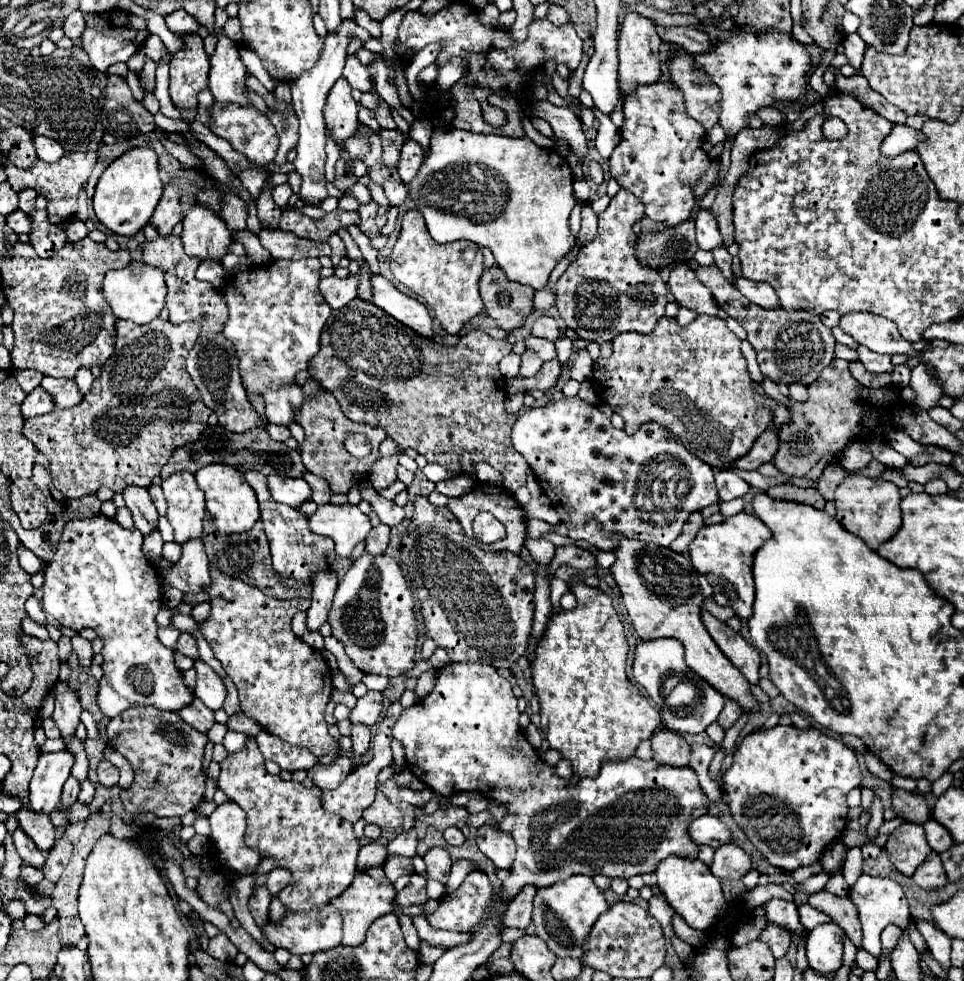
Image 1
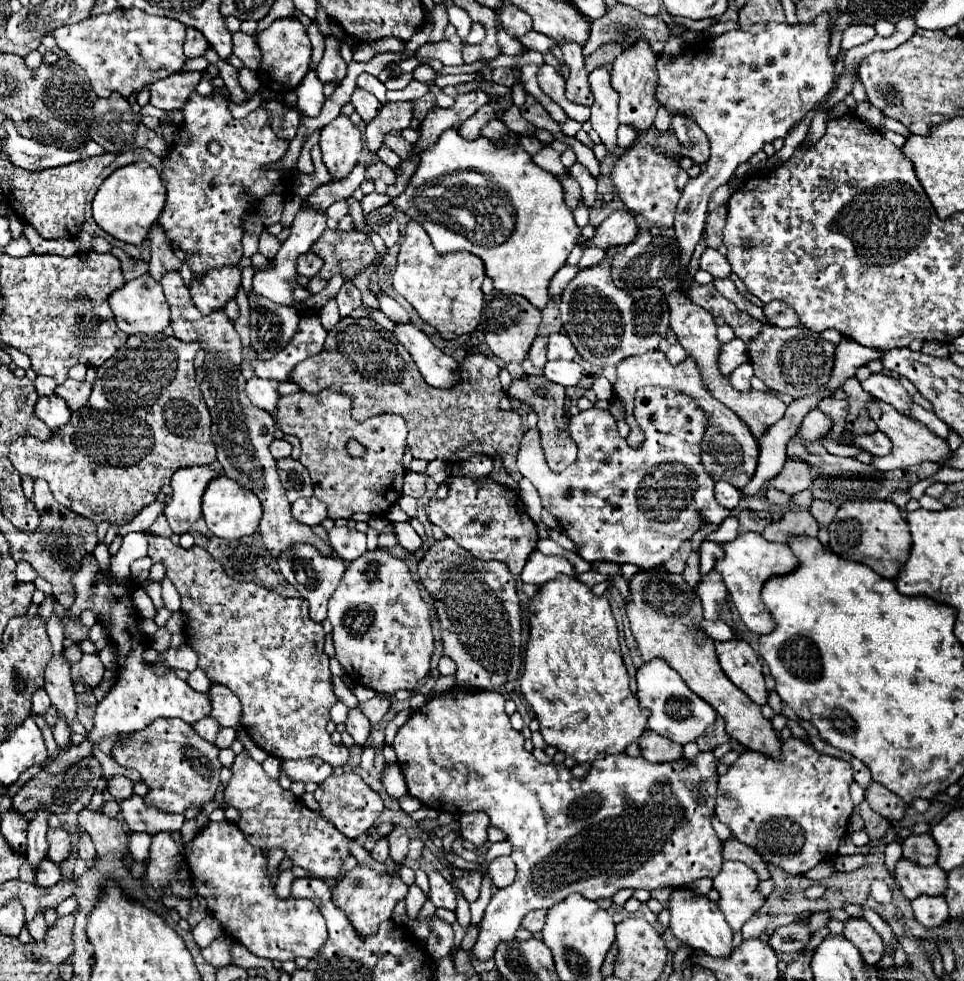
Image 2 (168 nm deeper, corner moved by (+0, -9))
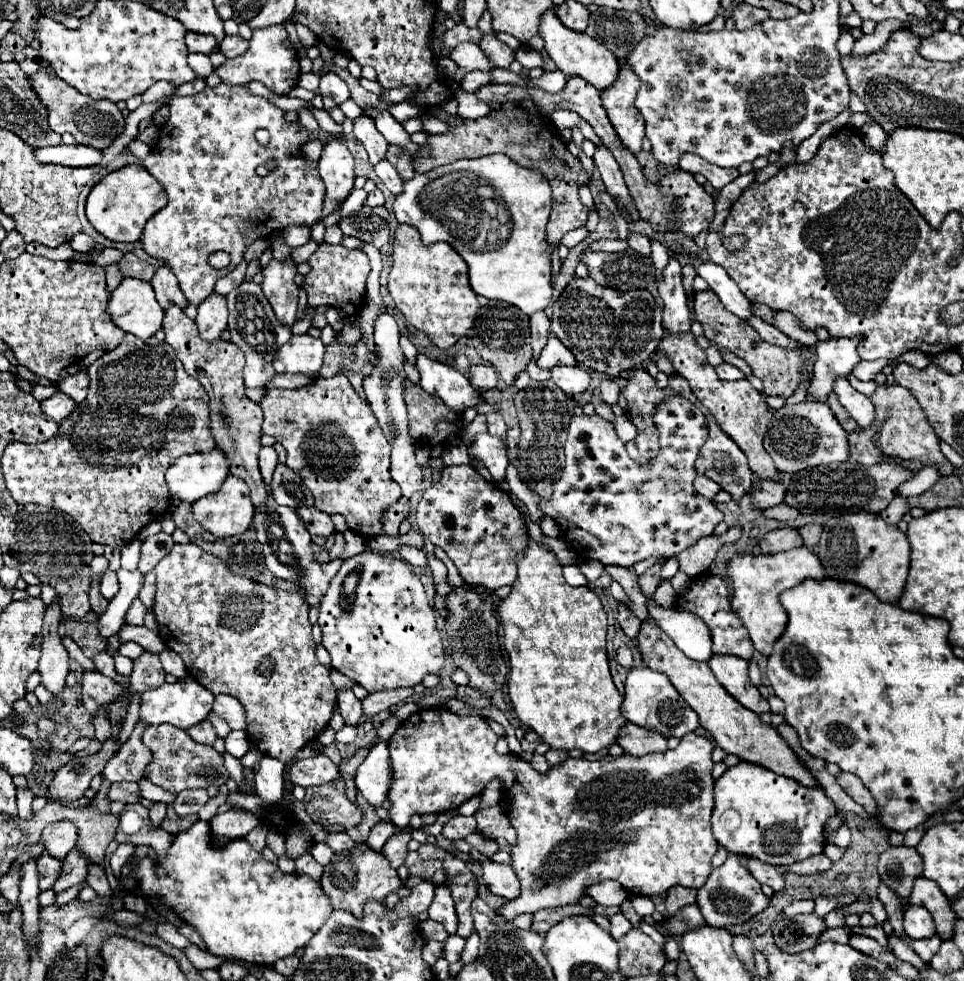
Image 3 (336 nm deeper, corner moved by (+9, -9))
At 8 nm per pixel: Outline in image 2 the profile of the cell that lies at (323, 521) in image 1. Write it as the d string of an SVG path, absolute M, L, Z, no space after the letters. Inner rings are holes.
M332 527L328 531L328 543L336 555L348 565L366 551L366 533L348 527Z

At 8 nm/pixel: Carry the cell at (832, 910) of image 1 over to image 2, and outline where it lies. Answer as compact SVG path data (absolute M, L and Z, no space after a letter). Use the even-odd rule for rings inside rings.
M848 917L844 921L844 937L858 947L860 955L864 957L864 961L868 961L868 965L876 965L880 961L882 939L864 919Z

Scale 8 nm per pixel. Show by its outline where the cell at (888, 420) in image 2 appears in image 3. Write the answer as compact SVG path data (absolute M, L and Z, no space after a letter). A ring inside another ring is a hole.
M845 377L835 379L833 393L837 395L837 399L845 407L845 411L855 419L857 425L861 425L861 427L871 425L871 419L875 419L875 407L871 405L869 397L855 391Z

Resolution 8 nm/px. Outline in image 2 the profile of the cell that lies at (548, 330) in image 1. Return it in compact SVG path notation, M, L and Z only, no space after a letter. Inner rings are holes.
M550 333L548 335L548 359L568 359L572 361L578 355L576 347L564 333Z

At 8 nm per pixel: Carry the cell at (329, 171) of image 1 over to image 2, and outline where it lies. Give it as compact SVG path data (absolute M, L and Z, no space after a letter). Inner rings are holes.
M353 197L346 199L349 206L349 214L352 219L354 219L354 227L358 231L362 231L362 221L364 221L364 215L362 215L362 208L359 201L355 200Z

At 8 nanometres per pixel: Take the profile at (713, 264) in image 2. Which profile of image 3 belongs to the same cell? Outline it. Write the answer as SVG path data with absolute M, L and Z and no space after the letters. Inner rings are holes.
M705 261L703 265L699 265L697 275L701 275L711 291L721 299L721 303L725 305L727 311L735 313L739 319L749 321L753 317L753 309L751 309L751 301L739 291L739 287L733 283L733 279L727 275L727 271L723 271L719 265Z

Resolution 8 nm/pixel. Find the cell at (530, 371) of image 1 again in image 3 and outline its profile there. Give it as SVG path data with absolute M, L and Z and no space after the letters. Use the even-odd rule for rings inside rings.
M537 311L535 315L531 315L531 347L533 347L533 355L537 357L541 353L541 349L547 345L549 339L549 317L545 311Z

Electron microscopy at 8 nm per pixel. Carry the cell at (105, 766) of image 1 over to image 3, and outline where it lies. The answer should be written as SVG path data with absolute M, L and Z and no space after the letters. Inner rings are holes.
M113 783L109 789L109 799L121 803L139 803L141 789L137 783Z

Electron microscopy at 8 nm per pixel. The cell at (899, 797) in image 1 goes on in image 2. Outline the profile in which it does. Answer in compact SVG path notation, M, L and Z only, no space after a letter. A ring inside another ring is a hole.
M872 783L866 789L866 799L868 799L868 805L876 813L880 813L882 817L886 817L888 821L900 821L904 817L904 813L906 813L904 801L900 797L896 797L892 791L884 789L882 785Z

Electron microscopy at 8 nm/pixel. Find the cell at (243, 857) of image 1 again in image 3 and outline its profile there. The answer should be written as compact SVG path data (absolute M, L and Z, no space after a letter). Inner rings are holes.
M201 819L195 821L189 829L175 835L167 855L159 863L155 863L149 855L137 857L133 845L121 843L111 855L111 869L113 875L123 881L127 895L157 899L163 907L175 911L187 925L191 925L201 935L211 955L235 957L257 965L271 965L277 959L293 955L295 949L305 947L333 911L329 897L319 881L297 871L283 873L275 863L265 861L263 855L257 853L245 839L235 839L225 847L215 849L211 845L209 823ZM131 859L135 859L135 865L129 875L123 875L121 869L123 865L129 865Z

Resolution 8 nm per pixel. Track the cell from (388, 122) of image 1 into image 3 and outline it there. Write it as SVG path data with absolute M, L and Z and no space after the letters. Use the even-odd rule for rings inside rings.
M391 145L387 151L387 161L397 169L397 173L401 175L403 181L415 177L415 171L411 169L411 155L407 149L403 149L399 145Z

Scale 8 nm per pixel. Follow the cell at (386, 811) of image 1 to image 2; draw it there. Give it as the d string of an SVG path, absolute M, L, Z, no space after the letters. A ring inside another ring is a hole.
M394 825L392 833L386 837L388 843L390 843L390 857L396 861L396 863L402 863L406 853L408 853L408 835L406 831L402 829L402 825Z

